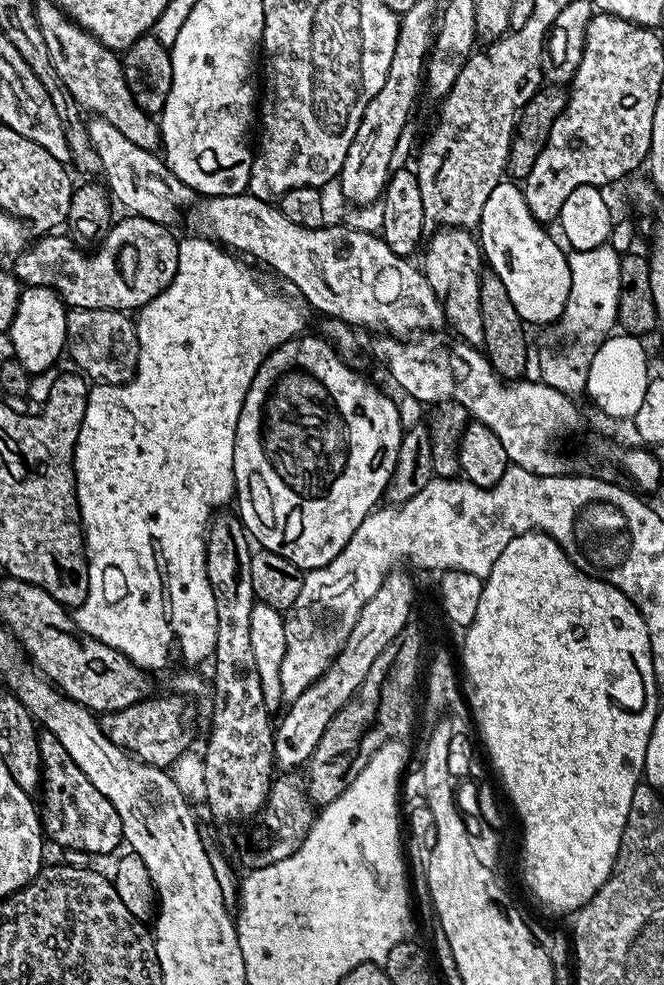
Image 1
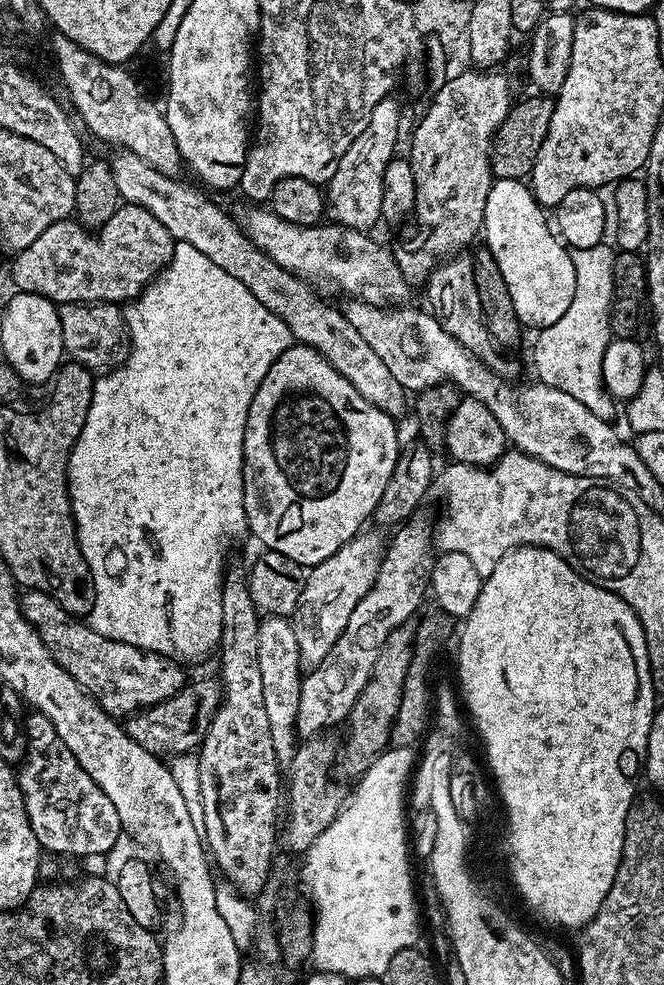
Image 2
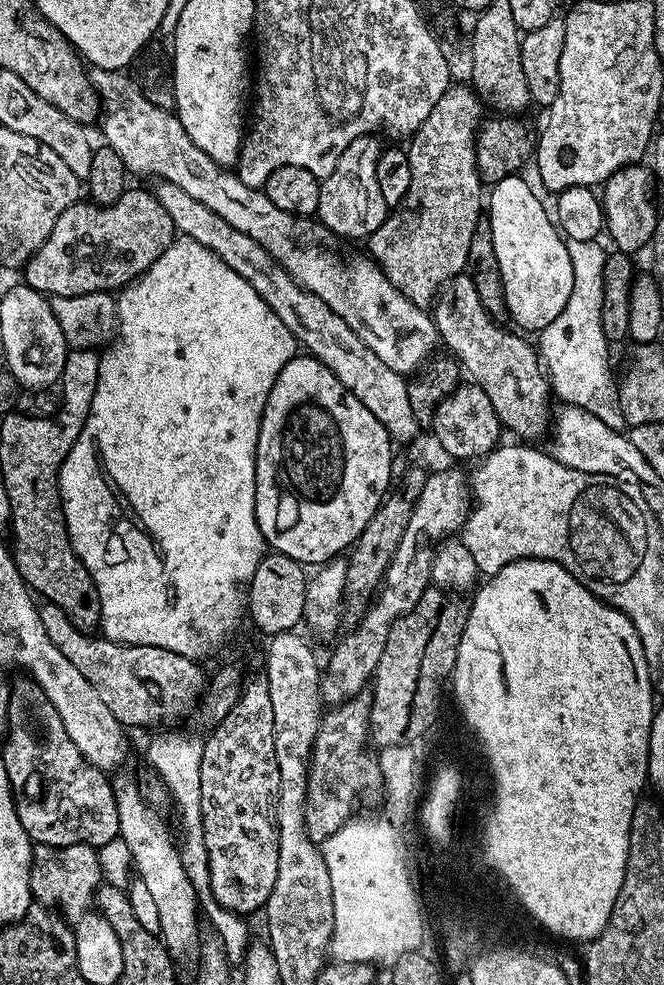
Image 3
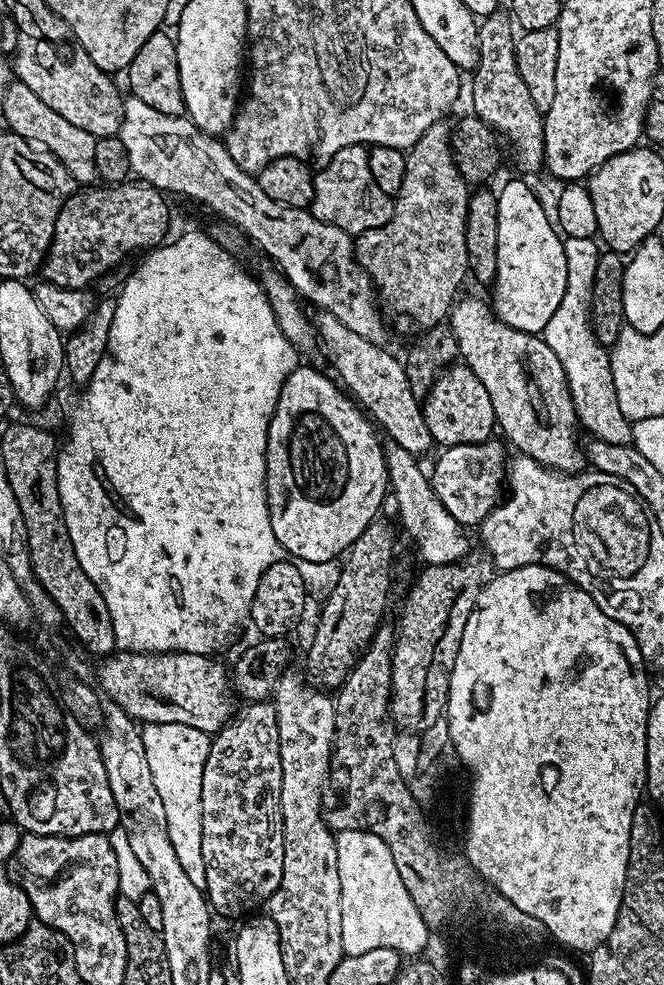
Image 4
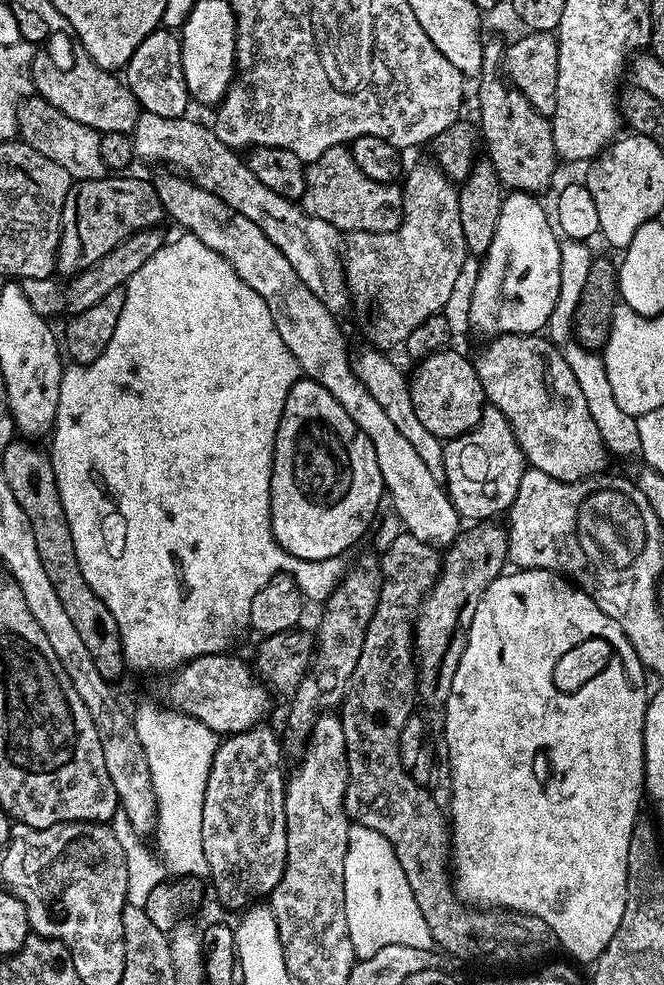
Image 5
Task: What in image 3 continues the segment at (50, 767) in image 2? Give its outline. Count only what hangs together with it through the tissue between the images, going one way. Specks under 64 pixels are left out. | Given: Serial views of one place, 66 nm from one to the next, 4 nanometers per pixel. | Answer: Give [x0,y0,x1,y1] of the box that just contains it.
[2,710,119,848]

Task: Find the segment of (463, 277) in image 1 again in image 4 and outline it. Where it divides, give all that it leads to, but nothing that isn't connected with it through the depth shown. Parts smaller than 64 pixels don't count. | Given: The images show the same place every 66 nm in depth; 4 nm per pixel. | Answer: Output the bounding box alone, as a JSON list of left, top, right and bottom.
[447,296,586,471]

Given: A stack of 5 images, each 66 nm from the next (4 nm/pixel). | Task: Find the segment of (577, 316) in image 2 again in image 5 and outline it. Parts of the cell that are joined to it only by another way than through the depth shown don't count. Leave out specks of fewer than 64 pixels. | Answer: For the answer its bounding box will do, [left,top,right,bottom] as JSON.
[546,240,640,456]

